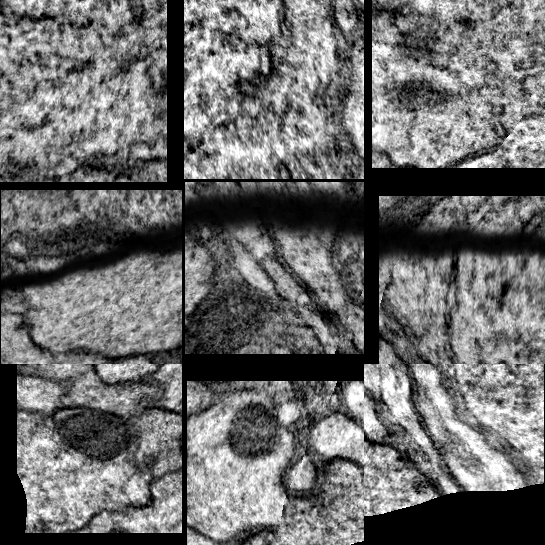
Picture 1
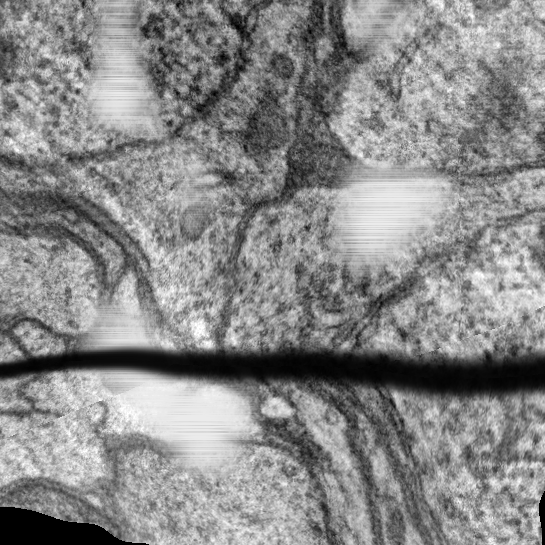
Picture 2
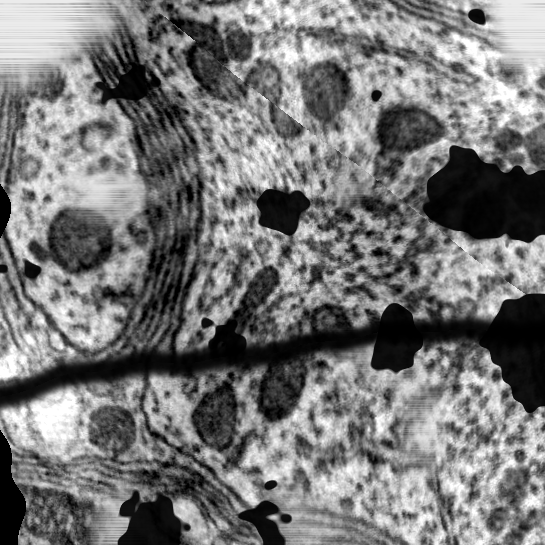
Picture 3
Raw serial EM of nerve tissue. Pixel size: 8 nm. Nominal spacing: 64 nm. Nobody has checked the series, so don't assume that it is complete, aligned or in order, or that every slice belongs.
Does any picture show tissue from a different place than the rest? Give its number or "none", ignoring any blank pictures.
3

